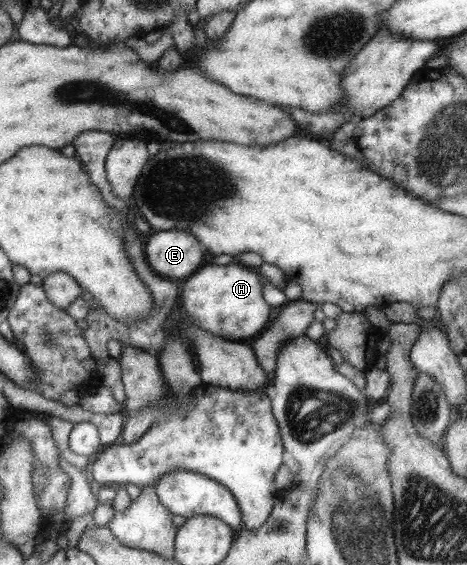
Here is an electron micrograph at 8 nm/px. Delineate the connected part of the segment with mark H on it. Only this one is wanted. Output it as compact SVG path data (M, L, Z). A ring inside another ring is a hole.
M240 263L204 265L189 274L182 285L178 303L184 313L198 326L212 335L236 342L259 335L270 321L270 306L262 297L265 280L257 269Z

